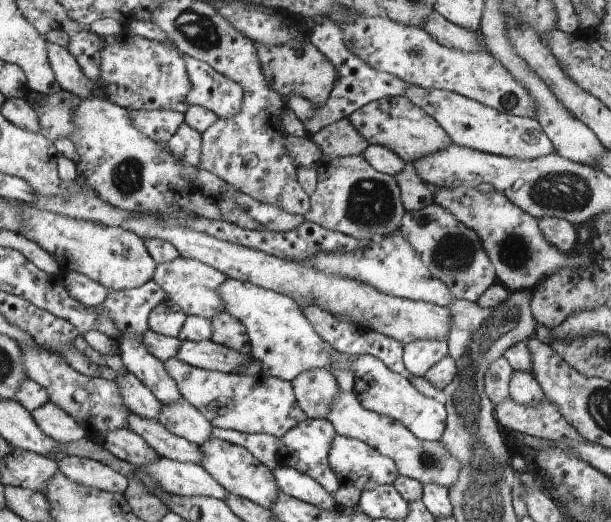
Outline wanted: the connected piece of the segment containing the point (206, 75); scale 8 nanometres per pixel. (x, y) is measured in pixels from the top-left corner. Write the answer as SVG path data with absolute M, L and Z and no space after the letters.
M182 54L186 60L186 68L191 80L191 92L187 96L190 106L200 105L217 113L220 118L237 116L241 112L244 100L244 89L241 84L230 80L219 73L211 64L198 60L189 54Z

